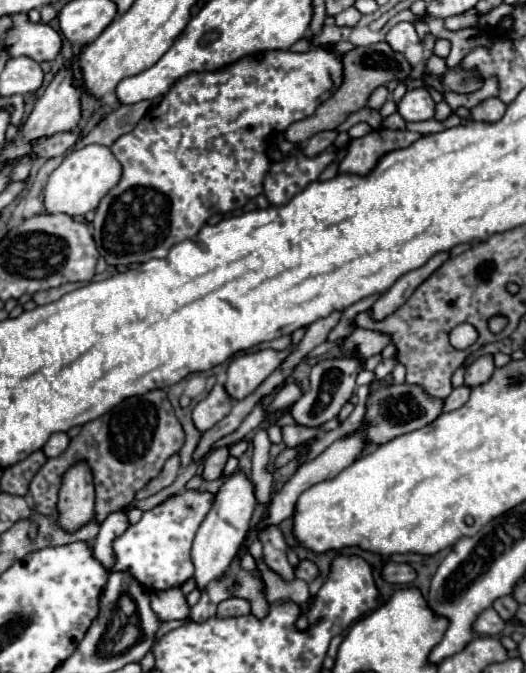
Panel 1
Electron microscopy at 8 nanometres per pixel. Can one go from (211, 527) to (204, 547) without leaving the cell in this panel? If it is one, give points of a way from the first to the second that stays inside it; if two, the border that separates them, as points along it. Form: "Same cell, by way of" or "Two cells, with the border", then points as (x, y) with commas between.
Same cell, by way of (205, 536)

